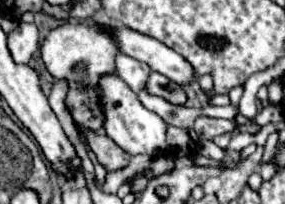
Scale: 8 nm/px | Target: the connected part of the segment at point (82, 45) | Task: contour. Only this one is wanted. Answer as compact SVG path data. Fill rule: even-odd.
M87 20L65 22L65 24L57 26L55 30L51 30L47 34L47 38L43 40L43 46L41 46L41 56L43 56L43 62L49 70L49 74L55 80L65 80L69 84L65 104L73 116L73 122L77 126L81 126L79 140L87 148L87 154L95 166L95 176L99 178L99 182L105 180L107 172L101 164L97 164L97 156L93 156L93 150L89 148L89 144L85 144L85 132L103 130L103 104L101 104L99 78L105 74L115 74L115 56L119 52L121 50L117 48L117 44L113 44L113 36L109 36L109 32L101 32L101 28L97 28L95 22L87 22Z

